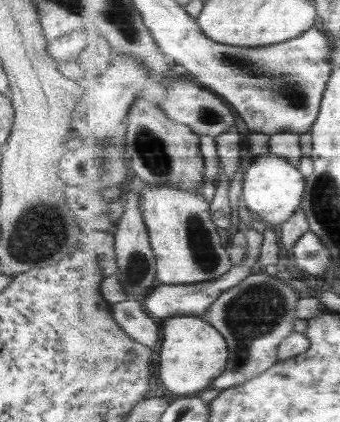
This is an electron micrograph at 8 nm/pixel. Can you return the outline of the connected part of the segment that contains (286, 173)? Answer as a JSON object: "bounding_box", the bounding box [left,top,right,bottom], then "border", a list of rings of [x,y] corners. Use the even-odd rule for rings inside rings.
{"bounding_box":[243,152,307,225],"border":[[[267,152],[256,156],[245,177],[243,199],[254,216],[259,217],[267,225],[285,225],[295,217],[302,208],[306,196],[307,176],[300,167],[289,162],[286,158],[273,156]]]}

